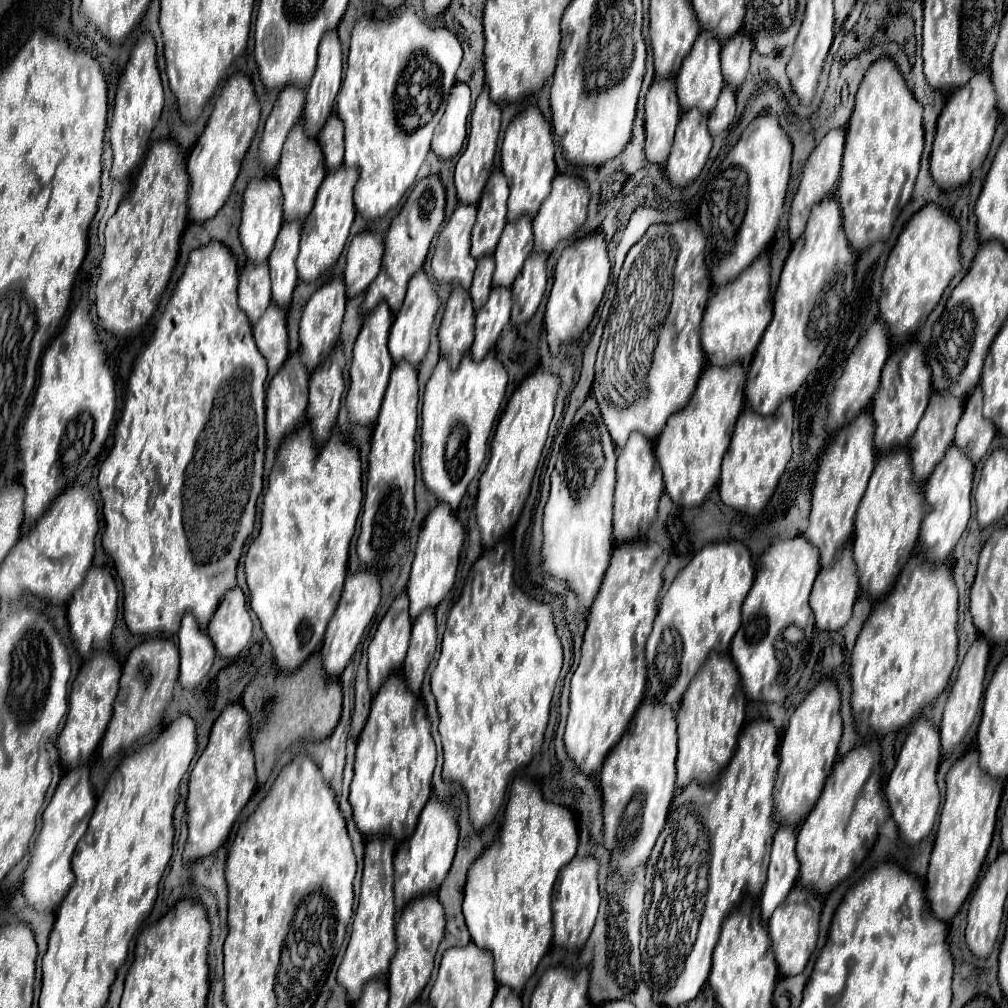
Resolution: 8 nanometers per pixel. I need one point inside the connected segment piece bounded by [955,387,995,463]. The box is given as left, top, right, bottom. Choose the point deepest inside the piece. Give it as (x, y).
(974, 434)

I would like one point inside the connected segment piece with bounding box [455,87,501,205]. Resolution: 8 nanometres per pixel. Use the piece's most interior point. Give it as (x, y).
(472, 171)

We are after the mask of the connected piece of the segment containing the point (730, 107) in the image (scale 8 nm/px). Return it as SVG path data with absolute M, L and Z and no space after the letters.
M723 87L719 101L717 101L717 107L709 115L709 131L713 137L721 135L729 129L729 125L735 119L735 109L737 109L735 91L731 87Z

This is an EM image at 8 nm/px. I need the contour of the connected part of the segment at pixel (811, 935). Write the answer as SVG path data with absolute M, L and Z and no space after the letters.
M801 885L793 887L789 897L775 909L773 917L769 919L769 935L771 935L771 949L775 953L775 961L779 965L781 975L785 977L799 975L805 969L817 945L819 915L821 915L821 899Z

